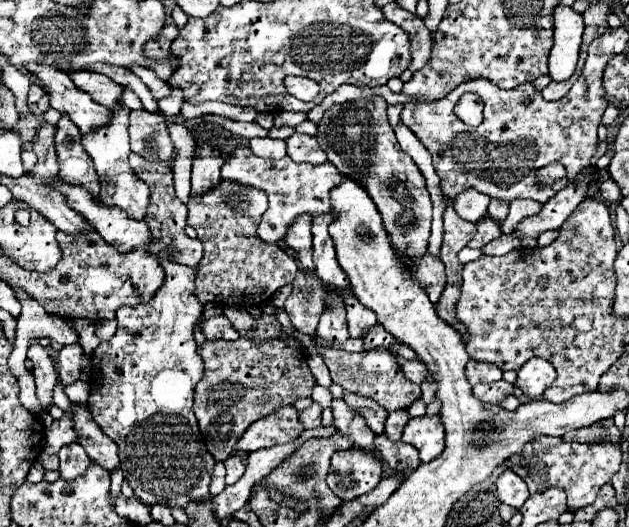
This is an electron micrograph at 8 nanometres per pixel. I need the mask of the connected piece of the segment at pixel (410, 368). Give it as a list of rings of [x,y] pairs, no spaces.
[[[398,357],[398,363],[400,363],[404,375],[406,375],[412,383],[418,383],[418,385],[420,385],[422,381],[426,381],[426,377],[428,377],[428,369],[426,369],[426,365],[424,365],[422,361],[418,361],[418,359],[414,359],[414,361],[406,361],[406,359]]]

